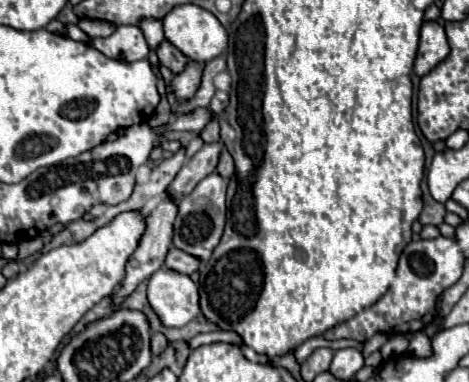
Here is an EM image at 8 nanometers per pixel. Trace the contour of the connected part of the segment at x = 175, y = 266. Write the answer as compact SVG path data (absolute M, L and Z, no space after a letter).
M175 246L169 250L169 254L167 254L167 258L165 258L165 268L167 270L175 270L175 272L179 272L179 274L193 274L197 268L199 268L199 260L197 258L193 258L193 256L189 256L189 254L185 254L183 250L177 250Z

